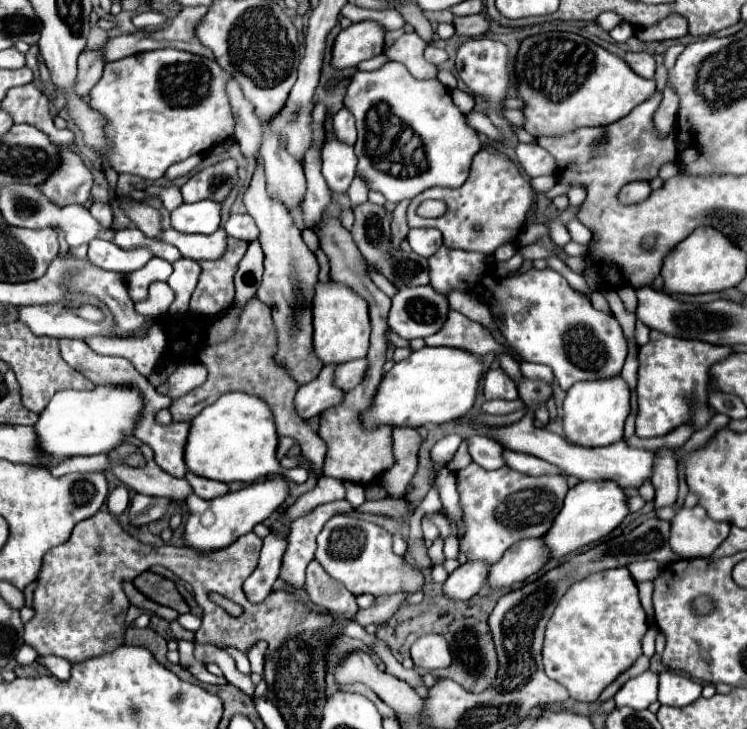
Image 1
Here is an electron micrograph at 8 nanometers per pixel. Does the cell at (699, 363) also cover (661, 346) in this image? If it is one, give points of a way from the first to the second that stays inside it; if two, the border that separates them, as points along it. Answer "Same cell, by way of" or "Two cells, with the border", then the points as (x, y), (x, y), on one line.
Same cell, by way of (681, 350)

